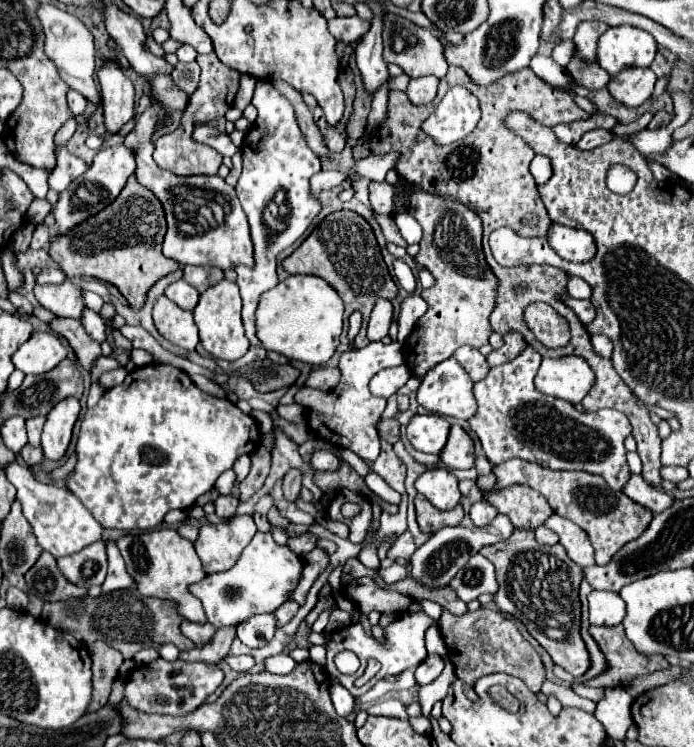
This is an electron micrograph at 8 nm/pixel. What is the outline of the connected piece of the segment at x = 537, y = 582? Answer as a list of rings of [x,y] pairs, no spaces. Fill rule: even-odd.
[[[515,528],[511,538],[497,542],[495,546],[481,548],[495,570],[499,590],[495,594],[495,604],[503,614],[511,614],[525,624],[529,634],[547,650],[555,664],[565,668],[571,676],[581,678],[589,668],[589,654],[579,636],[581,624],[581,602],[579,584],[583,580],[583,568],[573,564],[565,554],[561,544],[541,546],[535,540],[533,530]],[[513,568],[513,584],[509,580]]]

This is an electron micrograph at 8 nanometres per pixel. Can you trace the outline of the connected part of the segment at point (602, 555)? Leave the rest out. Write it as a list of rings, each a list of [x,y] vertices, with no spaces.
[[[517,458],[495,466],[493,472],[497,476],[497,486],[493,490],[511,486],[511,484],[529,484],[533,490],[541,492],[547,498],[555,514],[569,518],[571,522],[581,526],[595,548],[597,564],[607,564],[619,548],[639,538],[647,530],[649,522],[653,520],[653,512],[649,512],[645,506],[633,502],[623,492],[609,488],[601,476],[595,476],[589,472],[555,472]]]

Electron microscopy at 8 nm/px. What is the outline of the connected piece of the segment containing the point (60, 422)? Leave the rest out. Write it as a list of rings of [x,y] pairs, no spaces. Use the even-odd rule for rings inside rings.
[[[61,400],[53,406],[53,410],[47,416],[41,446],[47,460],[61,460],[69,448],[71,442],[71,430],[79,416],[79,400]]]

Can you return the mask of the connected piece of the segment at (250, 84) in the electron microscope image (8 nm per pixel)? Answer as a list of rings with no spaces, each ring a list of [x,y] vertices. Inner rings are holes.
[[[245,74],[245,76],[241,78],[241,88],[239,88],[237,98],[235,98],[235,108],[245,110],[245,106],[251,102],[255,84],[257,84],[257,78],[253,78],[253,76],[249,76],[249,74]]]

